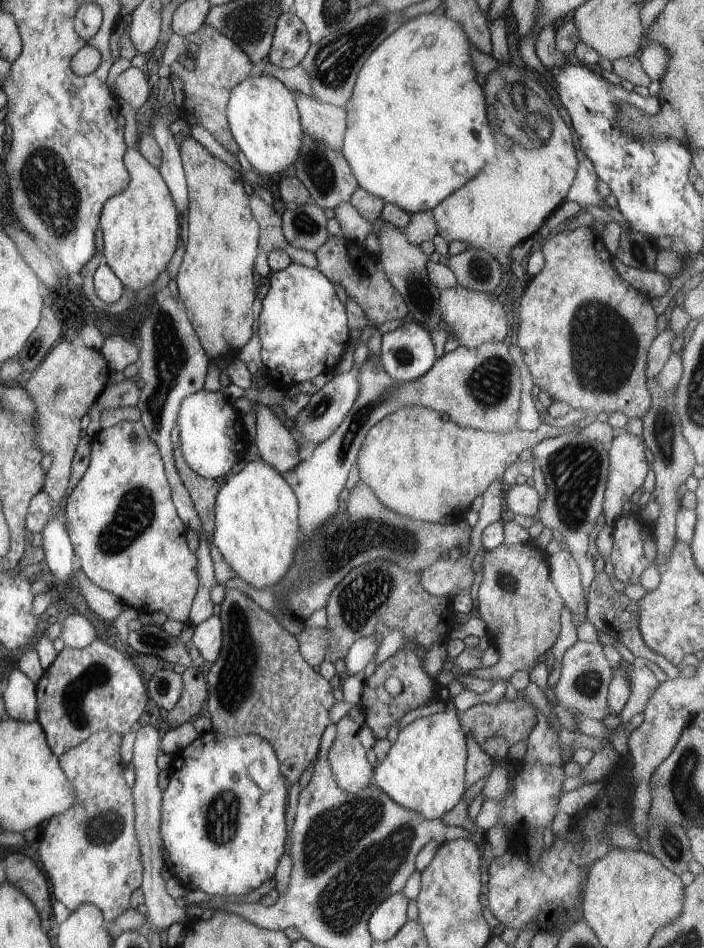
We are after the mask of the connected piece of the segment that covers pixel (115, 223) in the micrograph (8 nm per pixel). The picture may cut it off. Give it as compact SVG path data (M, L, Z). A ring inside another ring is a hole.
M126 147L122 161L129 175L128 185L104 202L98 226L104 242L103 264L111 268L125 288L137 292L165 271L175 252L180 221L158 169L153 168L135 147Z

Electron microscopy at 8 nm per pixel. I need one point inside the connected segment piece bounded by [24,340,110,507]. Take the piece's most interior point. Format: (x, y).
(70, 376)

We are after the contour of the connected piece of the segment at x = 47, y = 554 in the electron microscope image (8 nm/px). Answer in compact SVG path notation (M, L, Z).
M51 515L51 518L45 523L40 533L42 536L41 548L43 549L44 560L42 563L44 569L49 570L59 580L67 581L71 579L77 564L63 519L60 516Z

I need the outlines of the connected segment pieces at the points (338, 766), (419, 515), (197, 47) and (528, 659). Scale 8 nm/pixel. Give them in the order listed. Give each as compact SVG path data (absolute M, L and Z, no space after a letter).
M344 715L336 723L335 738L326 752L337 786L346 793L354 793L371 784L373 767L365 759L365 749L355 739L361 726Z
M401 407L386 414L367 431L356 458L358 478L373 491L382 505L394 513L433 524L455 524L464 520L473 498L481 495L495 478L501 480L507 466L518 459L523 450L531 450L548 436L555 434L551 432L551 425L543 422L534 431L515 429L500 435L460 427L453 421L443 422L439 413L425 407Z
M205 24L184 37L191 47L193 70L181 68L176 61L169 66L171 73L174 73L183 83L184 99L179 108L181 112L179 118L183 118L189 126L191 123L200 124L225 150L235 156L238 146L228 127L226 104L230 97L230 90L248 77L253 64L230 38L224 37L217 29Z
M527 541L515 546L507 546L502 542L495 548L485 552L482 558L482 580L478 587L479 618L486 624L486 634L489 642L497 650L498 661L491 666L474 668L465 672L453 665L450 670L440 670L434 678L439 688L446 688L456 676L467 674L483 680L491 680L494 683L506 681L516 670L525 669L527 672L542 659L546 650L549 650L559 634L559 612L563 608L562 596L555 590L549 578L548 564L543 550L539 549L532 541Z

